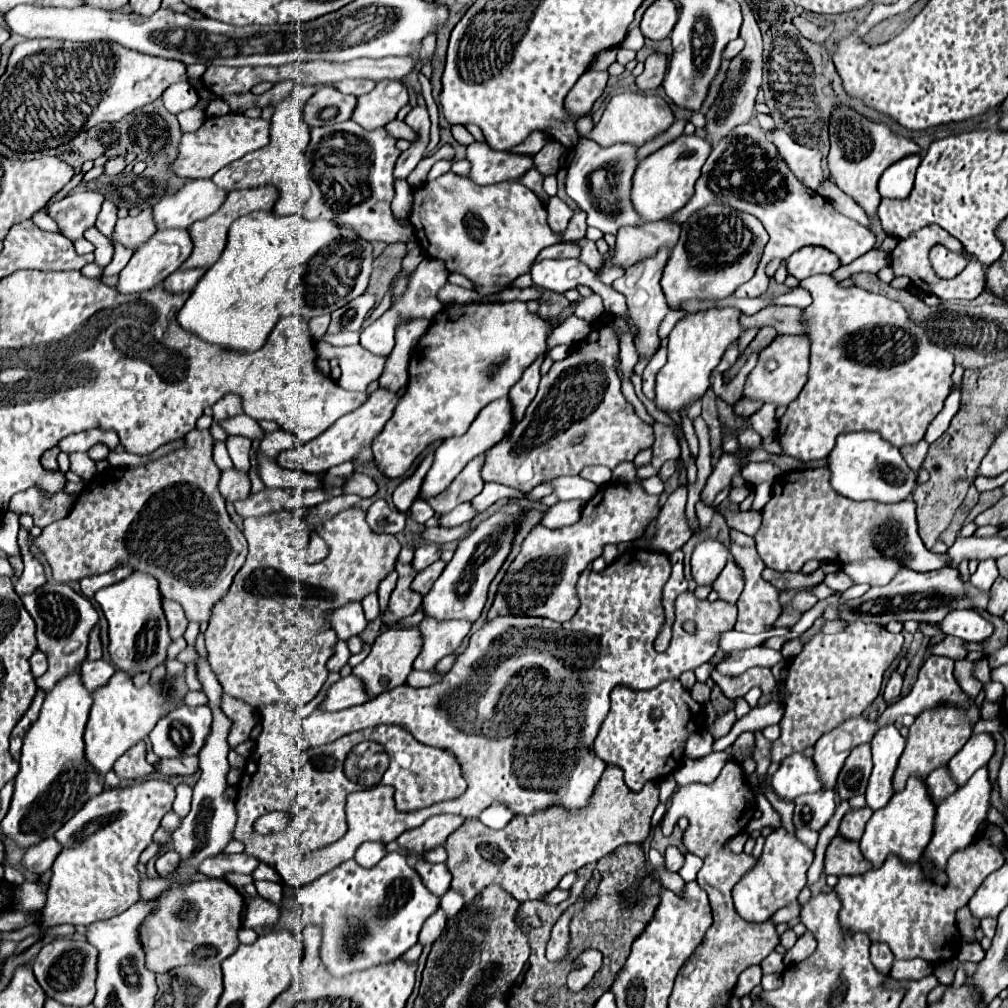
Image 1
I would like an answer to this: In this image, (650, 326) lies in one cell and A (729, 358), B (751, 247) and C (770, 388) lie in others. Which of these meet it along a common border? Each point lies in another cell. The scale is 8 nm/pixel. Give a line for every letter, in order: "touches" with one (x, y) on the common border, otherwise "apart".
A: apart
B: touches (661, 285)
C: apart

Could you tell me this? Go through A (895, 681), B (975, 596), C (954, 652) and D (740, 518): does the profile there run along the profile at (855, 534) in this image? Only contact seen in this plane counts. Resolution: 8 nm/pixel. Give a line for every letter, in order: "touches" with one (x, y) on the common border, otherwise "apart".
A: apart
B: touches (926, 570)
C: apart
D: touches (760, 524)

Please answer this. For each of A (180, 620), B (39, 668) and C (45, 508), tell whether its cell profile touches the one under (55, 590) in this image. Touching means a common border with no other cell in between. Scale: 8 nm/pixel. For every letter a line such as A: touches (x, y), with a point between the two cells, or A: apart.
A: apart
B: touches (46, 661)
C: apart

